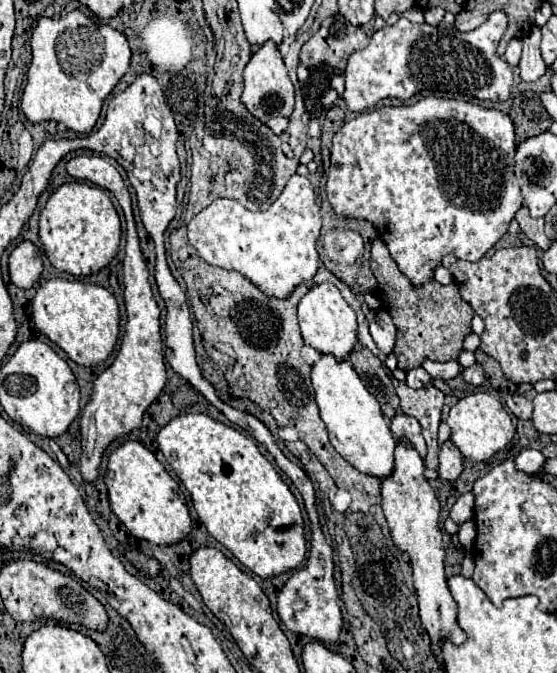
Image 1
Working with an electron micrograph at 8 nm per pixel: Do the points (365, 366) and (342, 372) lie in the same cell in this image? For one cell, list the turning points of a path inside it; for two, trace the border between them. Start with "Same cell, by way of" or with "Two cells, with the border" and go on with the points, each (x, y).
Two cells, with the border (347, 359), (362, 379), (368, 392), (378, 400), (383, 415), (388, 420)

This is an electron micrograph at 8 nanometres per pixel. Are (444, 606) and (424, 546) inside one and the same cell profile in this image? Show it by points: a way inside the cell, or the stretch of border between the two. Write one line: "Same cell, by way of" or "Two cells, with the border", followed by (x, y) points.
Same cell, by way of (433, 577)

